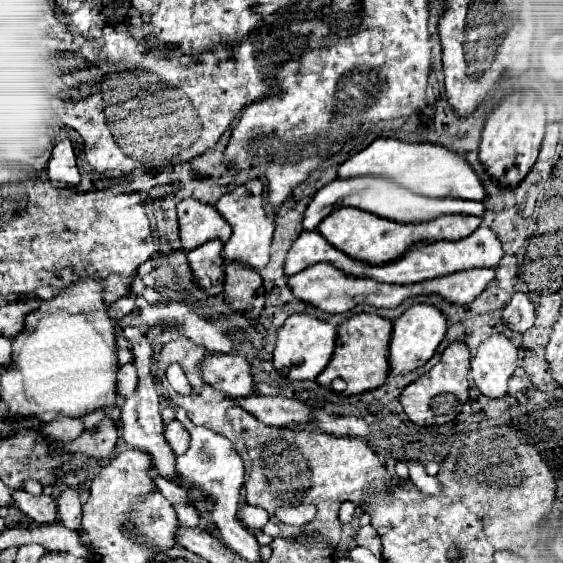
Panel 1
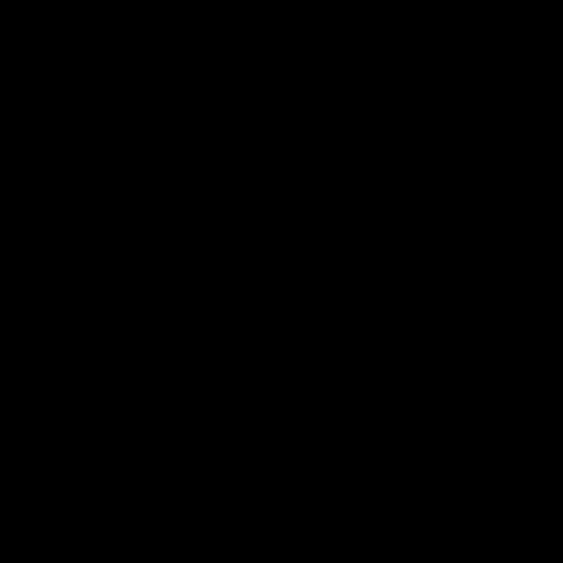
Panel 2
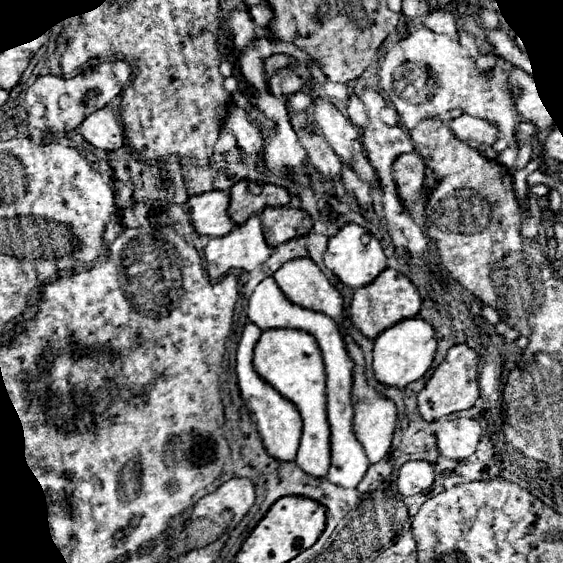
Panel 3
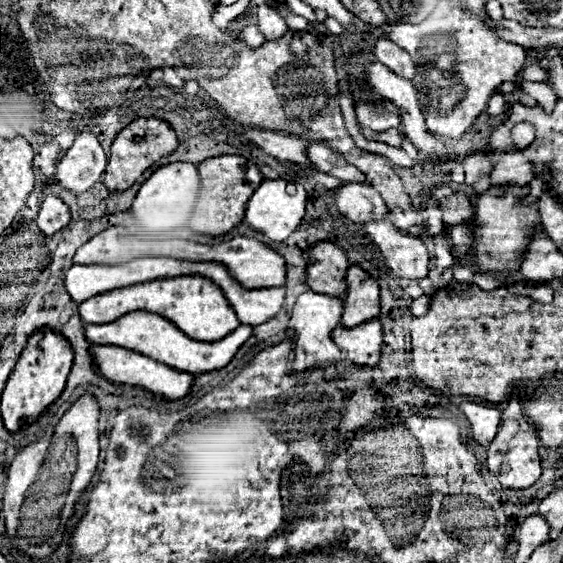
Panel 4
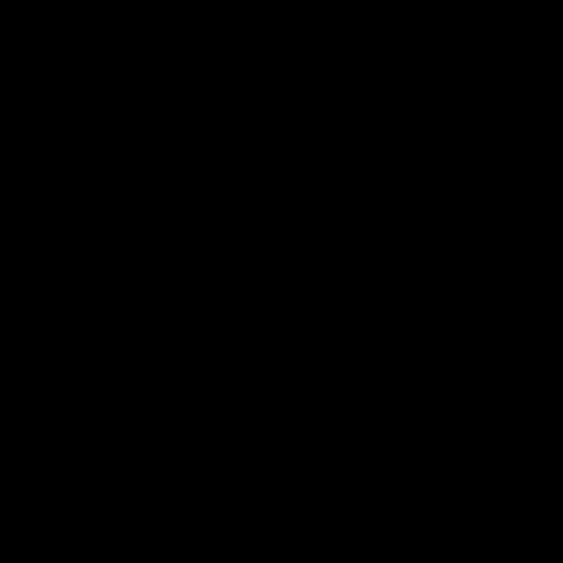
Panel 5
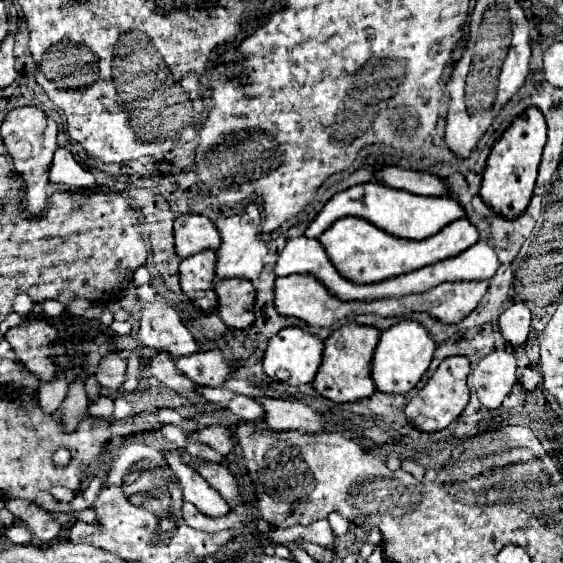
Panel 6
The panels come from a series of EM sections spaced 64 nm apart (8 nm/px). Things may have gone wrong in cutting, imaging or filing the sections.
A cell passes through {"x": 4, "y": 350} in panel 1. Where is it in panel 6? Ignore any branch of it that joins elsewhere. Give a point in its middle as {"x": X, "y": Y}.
{"x": 8, "y": 374}

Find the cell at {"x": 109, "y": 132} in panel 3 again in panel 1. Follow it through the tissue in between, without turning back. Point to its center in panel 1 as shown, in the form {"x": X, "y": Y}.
{"x": 63, "y": 167}

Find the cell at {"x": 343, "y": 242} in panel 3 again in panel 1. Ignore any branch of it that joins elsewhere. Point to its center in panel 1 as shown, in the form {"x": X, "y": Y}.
{"x": 305, "y": 346}

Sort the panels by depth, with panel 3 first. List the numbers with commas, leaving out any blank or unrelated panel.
3, 6, 4, 1

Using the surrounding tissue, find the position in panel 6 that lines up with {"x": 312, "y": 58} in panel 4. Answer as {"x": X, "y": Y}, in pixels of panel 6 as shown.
{"x": 278, "y": 507}

